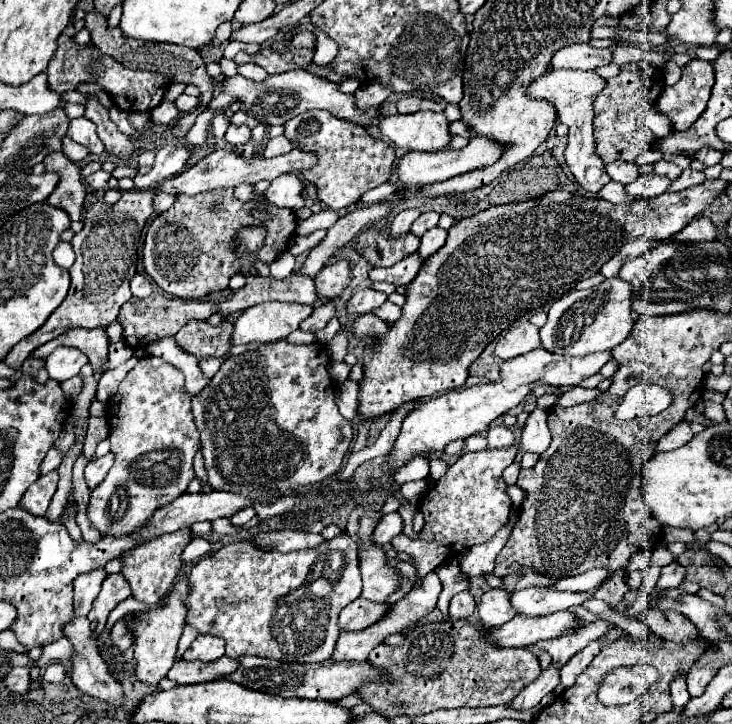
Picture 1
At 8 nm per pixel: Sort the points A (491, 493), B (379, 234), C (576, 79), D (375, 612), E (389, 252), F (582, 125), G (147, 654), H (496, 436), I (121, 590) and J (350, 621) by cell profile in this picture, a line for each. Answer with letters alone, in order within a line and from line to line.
A
B E
C F
D J
G
H
I

